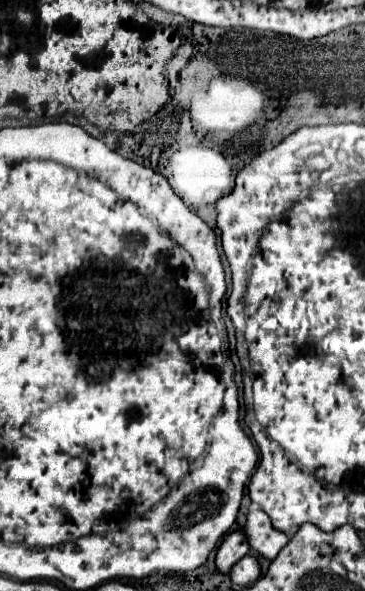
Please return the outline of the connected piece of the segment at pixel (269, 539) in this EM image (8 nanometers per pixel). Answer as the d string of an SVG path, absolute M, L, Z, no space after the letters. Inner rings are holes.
M261 508L249 510L247 524L243 530L249 538L249 546L269 560L273 560L279 554L279 550L289 542L287 534L275 530L271 520L267 518L267 514Z

